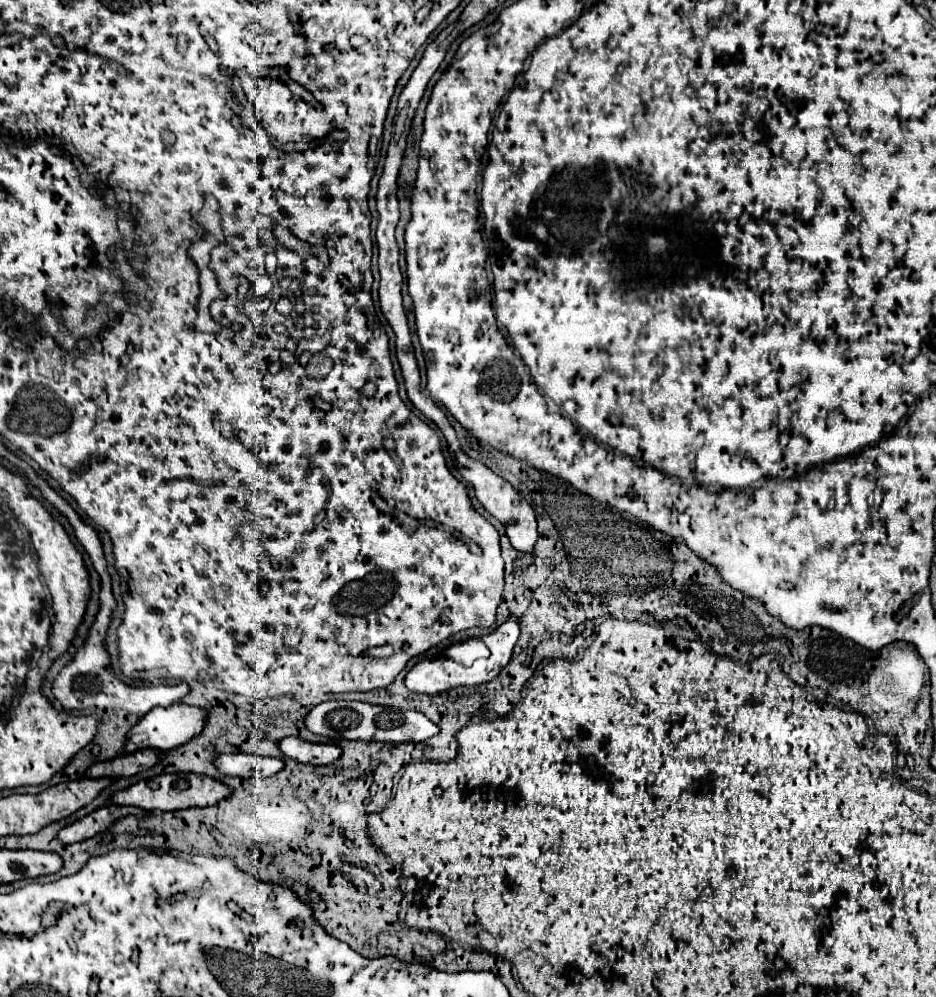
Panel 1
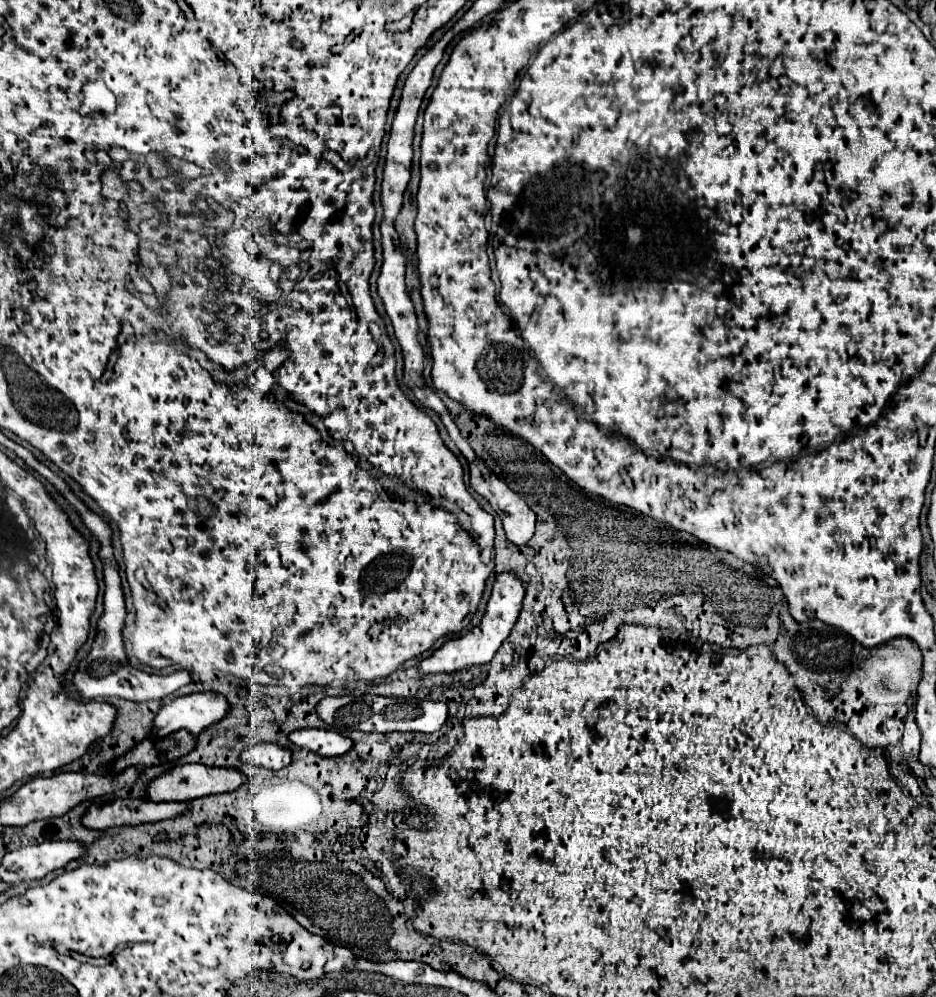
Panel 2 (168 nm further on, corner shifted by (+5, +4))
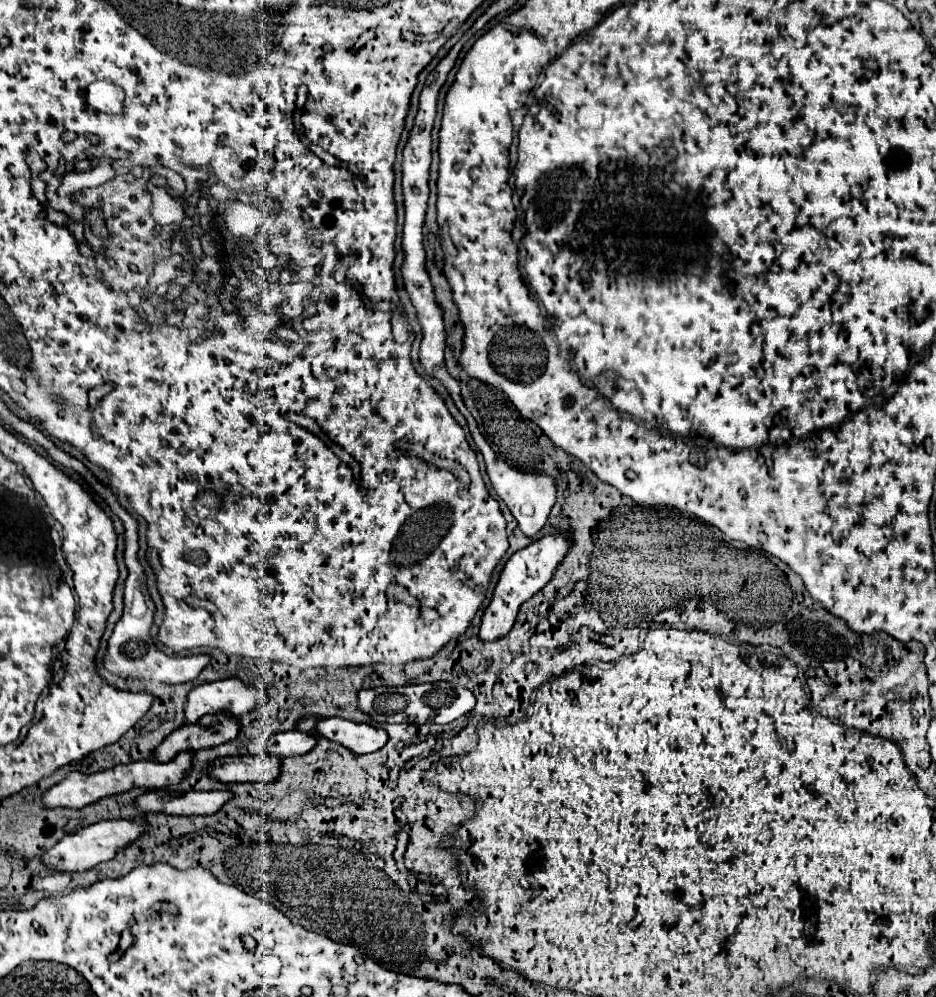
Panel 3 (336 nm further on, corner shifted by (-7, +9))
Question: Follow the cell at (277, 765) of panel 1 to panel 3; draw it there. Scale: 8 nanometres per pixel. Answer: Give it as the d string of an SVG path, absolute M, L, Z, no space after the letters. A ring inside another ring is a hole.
M292 730L292 732L278 732L268 740L268 754L278 758L300 756L310 752L316 746L316 738L308 732Z

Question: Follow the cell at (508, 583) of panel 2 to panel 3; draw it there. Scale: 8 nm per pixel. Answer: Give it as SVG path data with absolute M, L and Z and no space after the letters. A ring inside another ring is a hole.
M556 532L556 534L546 534L540 540L534 540L530 546L514 552L508 558L508 562L504 564L504 570L498 578L498 584L494 588L492 602L484 610L482 626L480 626L480 640L490 642L490 640L502 638L510 632L520 604L526 602L528 598L532 598L538 590L542 590L552 580L554 572L558 570L558 566L562 564L564 556L568 554L570 548L572 548L572 536L568 532Z

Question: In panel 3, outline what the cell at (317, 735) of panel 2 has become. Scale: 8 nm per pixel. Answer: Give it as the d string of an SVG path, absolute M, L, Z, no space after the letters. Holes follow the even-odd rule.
M346 718L320 720L318 732L324 738L338 742L356 754L376 752L388 742L388 734L382 728L374 728L370 724L358 724Z

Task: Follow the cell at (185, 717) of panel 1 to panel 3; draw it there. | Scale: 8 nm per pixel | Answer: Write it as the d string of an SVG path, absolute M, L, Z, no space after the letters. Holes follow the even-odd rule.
M226 678L210 684L200 684L188 694L186 720L198 722L204 714L212 712L232 712L242 716L248 710L254 710L258 702L266 700L266 692L254 684L244 684L238 678Z

